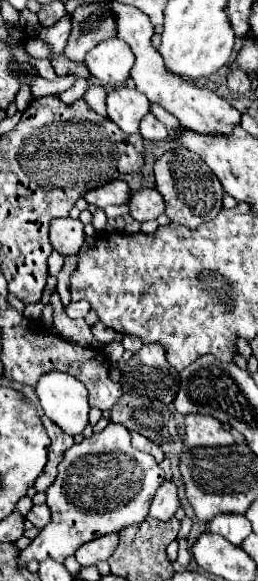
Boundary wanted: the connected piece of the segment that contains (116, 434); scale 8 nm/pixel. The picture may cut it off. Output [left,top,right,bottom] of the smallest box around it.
[20,423,164,563]

